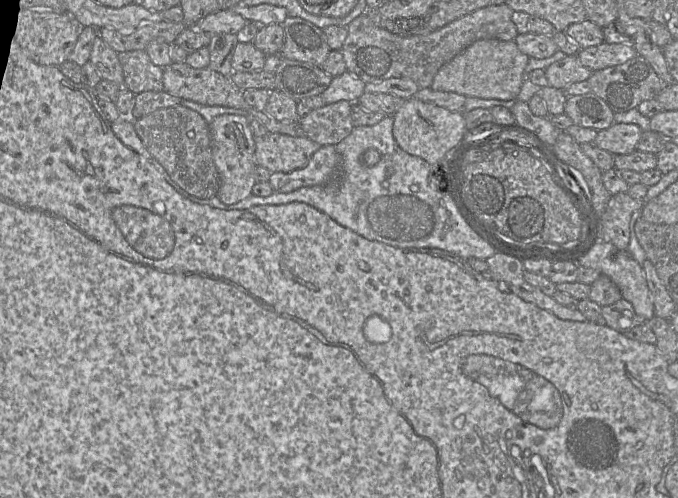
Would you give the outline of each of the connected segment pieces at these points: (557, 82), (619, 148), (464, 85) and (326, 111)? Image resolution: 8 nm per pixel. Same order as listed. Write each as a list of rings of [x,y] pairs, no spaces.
[[[566,55],[545,69],[548,86],[564,91],[573,83],[588,80],[593,72],[582,66],[577,55]]]
[[[613,123],[607,129],[597,131],[595,143],[597,146],[612,155],[629,154],[636,149],[636,145],[641,137],[642,130],[637,124]]]
[[[477,40],[439,69],[430,88],[466,97],[516,100],[528,61],[529,57],[519,50],[515,41]]]
[[[346,100],[325,104],[300,119],[304,135],[322,145],[336,145],[353,130],[352,103]]]

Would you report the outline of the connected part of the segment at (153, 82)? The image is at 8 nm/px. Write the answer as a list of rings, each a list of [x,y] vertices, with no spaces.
[[[145,50],[118,53],[124,75],[122,88],[135,95],[147,91],[163,91],[163,68],[155,65]]]

